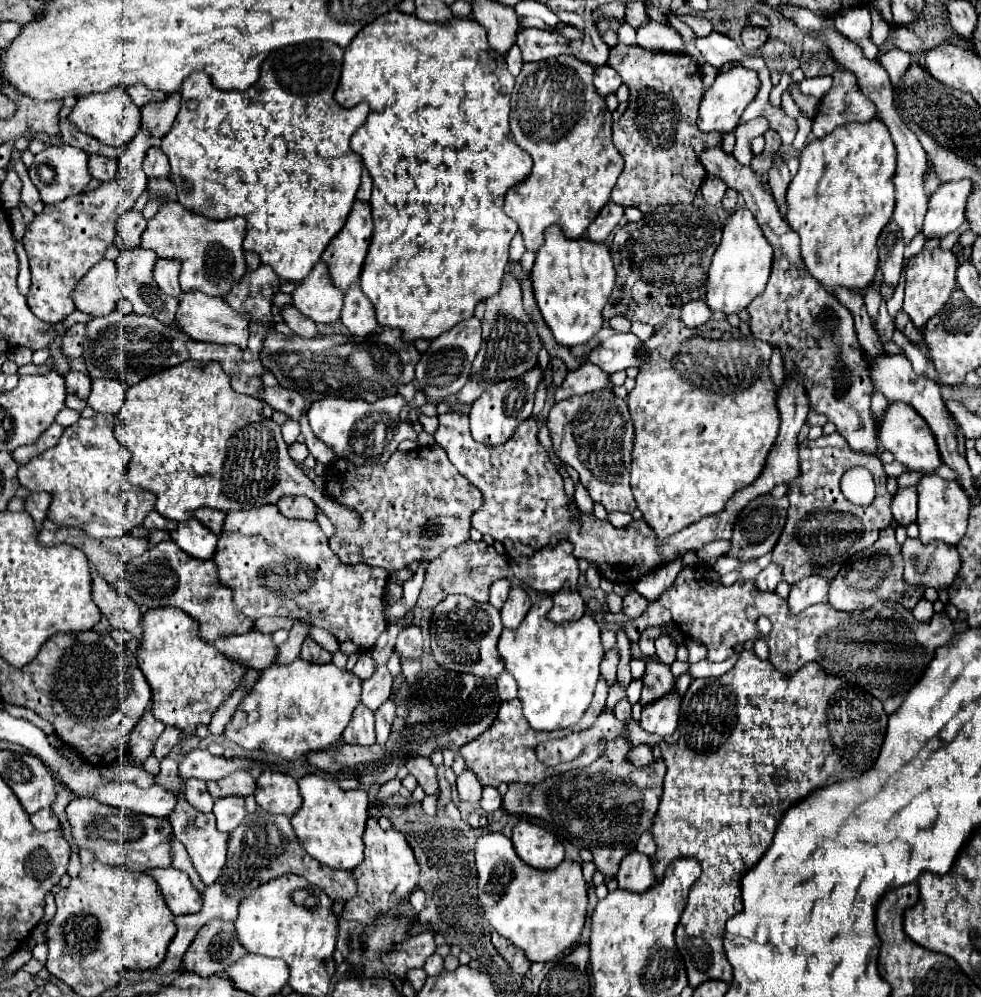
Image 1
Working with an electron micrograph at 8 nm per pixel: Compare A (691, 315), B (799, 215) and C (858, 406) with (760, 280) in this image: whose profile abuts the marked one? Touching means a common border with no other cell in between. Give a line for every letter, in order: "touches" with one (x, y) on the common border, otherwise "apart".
A: touches (707, 306)
B: apart
C: touches (770, 247)

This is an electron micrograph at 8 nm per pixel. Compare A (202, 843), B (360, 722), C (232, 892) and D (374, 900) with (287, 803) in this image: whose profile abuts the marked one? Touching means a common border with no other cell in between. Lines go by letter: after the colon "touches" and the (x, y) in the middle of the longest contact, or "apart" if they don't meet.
A: apart
B: apart
C: touches (267, 811)
D: apart

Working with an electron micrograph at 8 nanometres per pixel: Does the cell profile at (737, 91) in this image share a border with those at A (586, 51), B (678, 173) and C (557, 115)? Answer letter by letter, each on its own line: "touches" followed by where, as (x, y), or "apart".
A: apart
B: touches (697, 117)
C: apart

